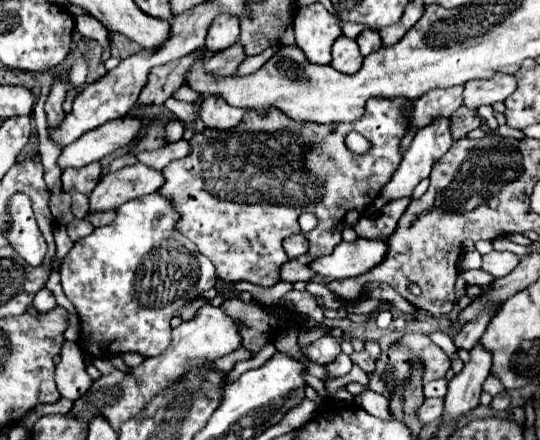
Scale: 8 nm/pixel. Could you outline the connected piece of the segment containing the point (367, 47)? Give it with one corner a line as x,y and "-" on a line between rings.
363,30
361,36
357,38
357,44
359,44
363,56
369,56
371,52
377,52
381,48
381,36
375,30

